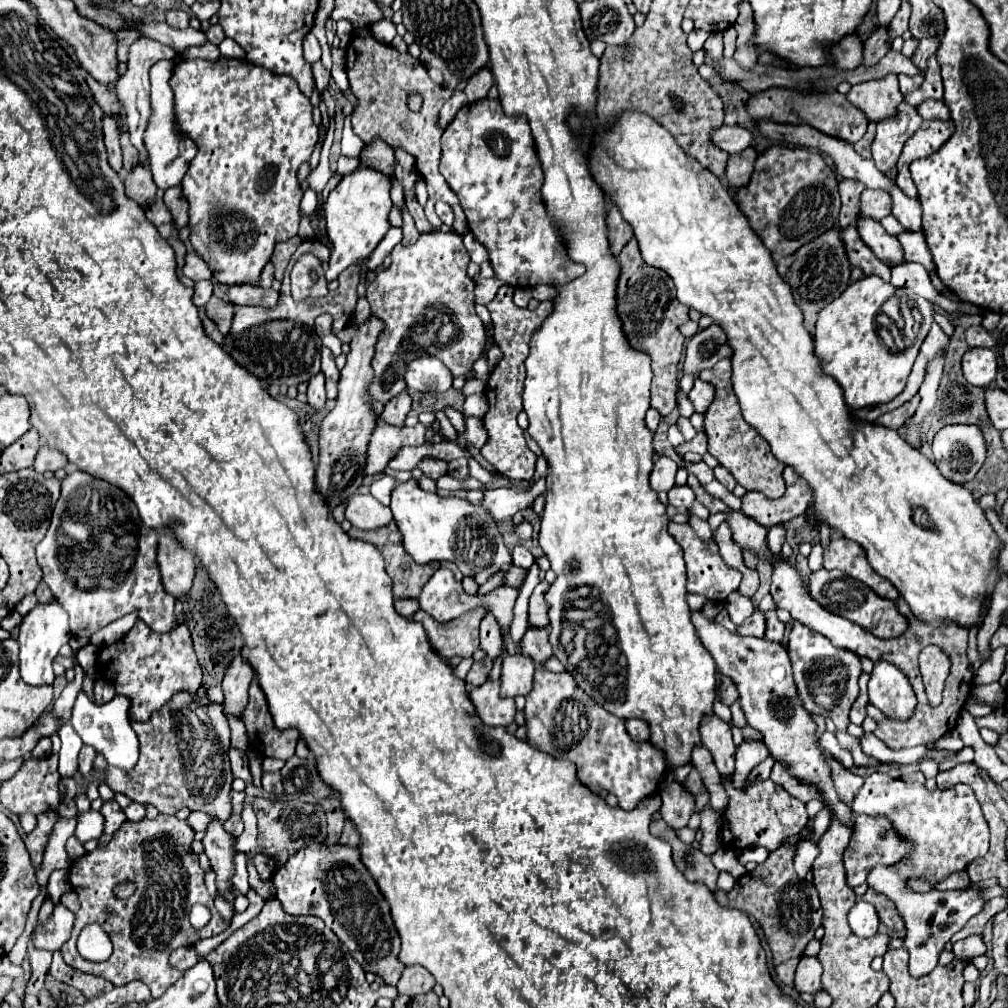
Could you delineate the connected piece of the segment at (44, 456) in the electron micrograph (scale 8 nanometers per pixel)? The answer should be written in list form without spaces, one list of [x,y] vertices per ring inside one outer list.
[[[43,446],[39,450],[39,454],[35,458],[35,464],[33,464],[33,468],[39,470],[41,474],[47,472],[47,470],[55,472],[55,470],[65,468],[65,466],[67,466],[67,458],[63,458],[63,454],[59,450],[51,450],[49,446]]]

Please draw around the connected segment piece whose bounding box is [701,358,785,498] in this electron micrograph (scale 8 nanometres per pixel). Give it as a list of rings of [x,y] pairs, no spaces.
[[[727,358],[717,362],[711,370],[703,370],[701,376],[705,382],[711,382],[717,388],[715,400],[705,412],[705,434],[709,438],[709,452],[719,460],[723,468],[727,468],[735,476],[735,480],[743,488],[759,490],[767,498],[779,498],[785,492],[785,482],[781,476],[785,466],[773,458],[767,442],[759,438],[757,430],[751,430],[751,426],[743,422],[739,402],[731,386],[731,360]]]

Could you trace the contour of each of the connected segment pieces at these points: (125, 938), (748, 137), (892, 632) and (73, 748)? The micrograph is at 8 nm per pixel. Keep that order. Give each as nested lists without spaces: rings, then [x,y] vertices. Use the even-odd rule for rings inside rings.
[[[159,814],[155,820],[127,820],[103,850],[87,852],[81,856],[81,860],[75,860],[69,870],[69,882],[79,894],[81,908],[75,914],[71,938],[61,948],[63,960],[81,972],[103,976],[113,986],[141,980],[149,986],[153,998],[163,996],[165,990],[181,976],[181,972],[169,964],[169,954],[173,948],[193,946],[201,938],[215,936],[227,928],[205,890],[205,872],[199,866],[199,858],[191,850],[193,836],[195,830],[187,824],[187,820],[179,820],[177,816]],[[125,882],[135,884],[135,894],[127,900],[115,896],[113,892]],[[193,904],[203,904],[211,910],[209,924],[199,930],[189,922]],[[105,908],[111,910],[111,916],[105,914]],[[93,922],[101,924],[113,942],[113,954],[109,960],[89,962],[81,958],[75,948],[79,932]]]
[[[721,126],[715,136],[713,136],[713,142],[723,148],[723,150],[729,150],[729,154],[737,154],[737,152],[743,152],[745,148],[751,146],[753,142],[753,134],[747,130],[747,128],[741,128],[741,126]]]
[[[821,568],[821,570],[813,572],[809,576],[809,590],[811,590],[813,598],[817,602],[821,602],[827,610],[831,610],[833,614],[839,614],[839,616],[863,626],[865,630],[873,632],[879,638],[899,638],[909,628],[909,620],[897,610],[893,600],[877,596],[869,586],[865,586],[859,580],[849,578],[847,574],[843,574],[839,570]]]
[[[65,724],[59,730],[59,738],[61,738],[61,750],[59,750],[59,772],[63,778],[73,778],[79,772],[77,766],[77,756],[79,750],[83,746],[81,738],[75,734],[75,730],[71,728],[71,724]]]

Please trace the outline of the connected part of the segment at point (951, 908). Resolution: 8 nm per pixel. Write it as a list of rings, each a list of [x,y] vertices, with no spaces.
[[[877,866],[875,870],[871,870],[867,884],[871,888],[875,888],[877,892],[883,892],[891,900],[895,900],[897,910],[905,920],[905,930],[907,930],[905,948],[911,954],[909,974],[913,978],[921,978],[921,976],[927,976],[933,972],[933,968],[937,966],[939,954],[943,952],[943,948],[951,940],[951,936],[955,932],[959,932],[973,916],[977,916],[987,902],[985,888],[979,888],[979,886],[971,886],[967,890],[947,890],[947,892],[931,888],[925,894],[909,892],[907,882],[903,882],[903,878],[899,878],[889,866]]]

